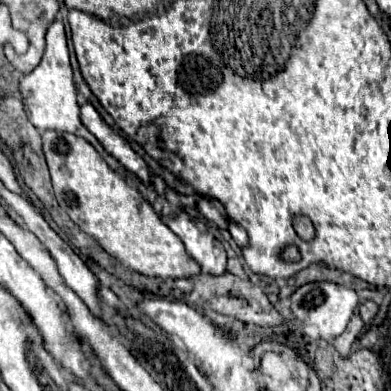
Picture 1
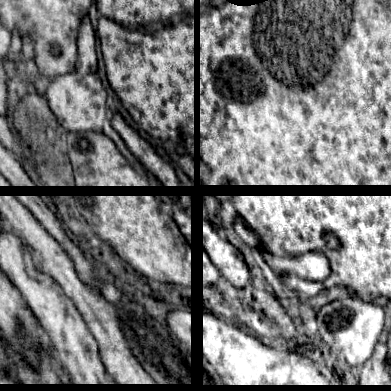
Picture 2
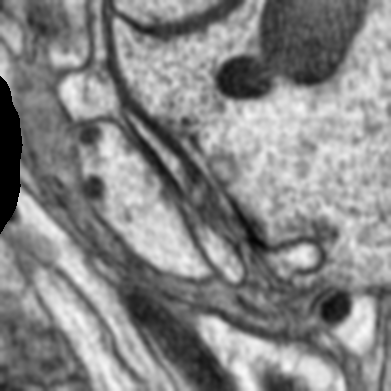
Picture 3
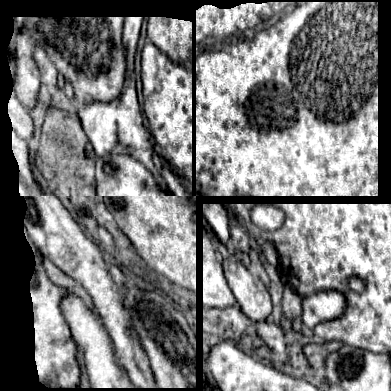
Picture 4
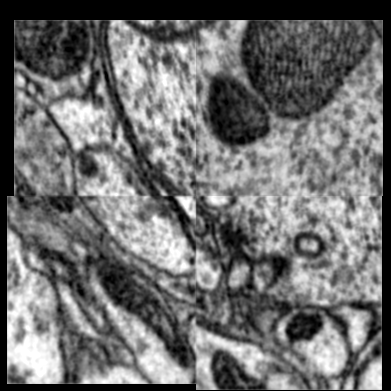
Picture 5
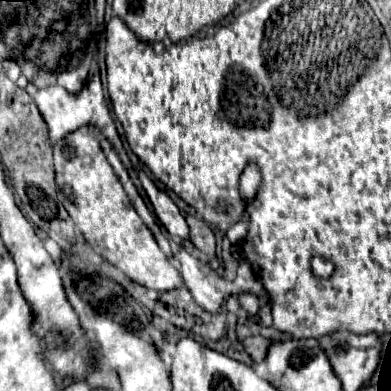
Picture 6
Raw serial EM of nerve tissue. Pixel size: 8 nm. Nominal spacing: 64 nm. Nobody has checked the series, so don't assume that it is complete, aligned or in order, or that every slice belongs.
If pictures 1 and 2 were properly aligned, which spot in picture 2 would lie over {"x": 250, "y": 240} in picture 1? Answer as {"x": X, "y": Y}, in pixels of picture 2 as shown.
{"x": 273, "y": 253}

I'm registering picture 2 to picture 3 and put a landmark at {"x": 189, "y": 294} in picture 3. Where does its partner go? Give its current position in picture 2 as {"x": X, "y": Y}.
{"x": 175, "y": 296}

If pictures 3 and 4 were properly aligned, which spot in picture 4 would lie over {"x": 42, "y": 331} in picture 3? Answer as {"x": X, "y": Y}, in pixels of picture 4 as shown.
{"x": 53, "y": 338}

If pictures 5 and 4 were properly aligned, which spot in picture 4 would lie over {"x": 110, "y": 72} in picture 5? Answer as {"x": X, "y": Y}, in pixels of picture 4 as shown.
{"x": 139, "y": 92}

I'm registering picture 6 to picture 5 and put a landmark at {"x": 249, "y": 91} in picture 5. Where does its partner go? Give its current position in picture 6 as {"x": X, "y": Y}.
{"x": 256, "y": 81}

